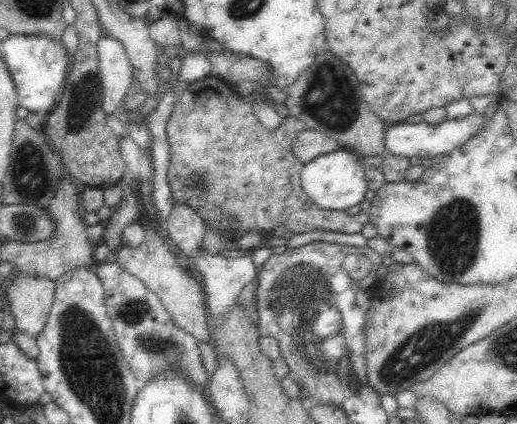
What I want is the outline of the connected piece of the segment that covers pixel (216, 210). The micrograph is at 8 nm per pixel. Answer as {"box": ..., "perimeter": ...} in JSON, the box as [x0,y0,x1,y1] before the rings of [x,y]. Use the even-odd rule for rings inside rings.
{"box":[166,76,369,237],"perimeter":[[[208,76],[190,83],[183,94],[178,94],[178,101],[173,104],[173,112],[166,122],[166,137],[170,147],[166,179],[174,205],[193,208],[205,227],[227,237],[237,237],[247,232],[269,237],[280,225],[293,234],[307,233],[314,229],[359,233],[364,225],[369,224],[369,215],[361,211],[348,215],[345,211],[322,210],[304,194],[300,184],[300,171],[304,163],[295,157],[292,145],[299,133],[306,130],[305,123],[295,117],[282,115],[280,125],[275,130],[269,130],[254,115],[251,104],[239,97],[236,90],[224,79]]]}

